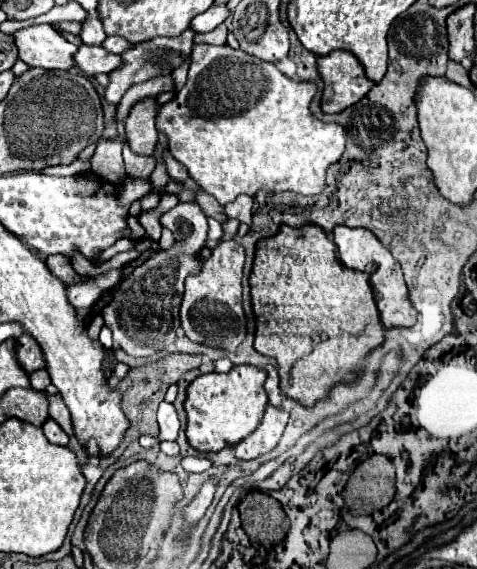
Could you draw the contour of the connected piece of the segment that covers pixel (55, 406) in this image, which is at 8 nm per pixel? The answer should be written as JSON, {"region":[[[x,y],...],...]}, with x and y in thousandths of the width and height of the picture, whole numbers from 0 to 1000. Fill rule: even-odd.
{"region":[[[84,687],[96,701],[101,701],[101,712],[105,712],[105,733],[143,761],[143,764],[151,764],[155,761],[155,754],[151,754],[151,736],[147,736],[147,722],[143,722],[143,715],[134,712],[134,705],[130,701],[122,701],[117,694],[105,694],[105,691],[96,691],[96,687]]]}

